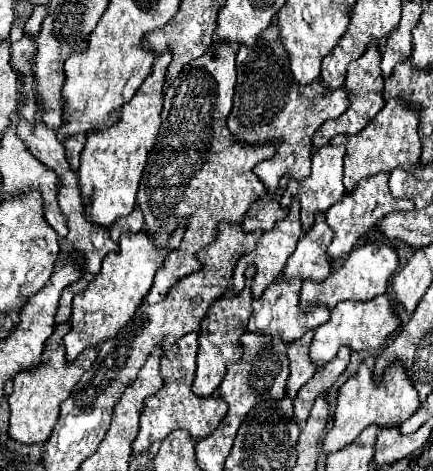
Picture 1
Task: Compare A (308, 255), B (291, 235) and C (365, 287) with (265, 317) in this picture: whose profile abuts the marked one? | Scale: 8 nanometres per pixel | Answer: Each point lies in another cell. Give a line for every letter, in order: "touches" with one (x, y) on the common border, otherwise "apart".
A: touches (295, 278)
B: touches (269, 284)
C: touches (313, 308)

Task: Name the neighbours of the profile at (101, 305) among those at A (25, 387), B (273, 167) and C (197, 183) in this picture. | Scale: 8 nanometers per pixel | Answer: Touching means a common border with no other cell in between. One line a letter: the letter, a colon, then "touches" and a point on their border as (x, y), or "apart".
A: touches (64, 346)
B: apart
C: touches (155, 275)

